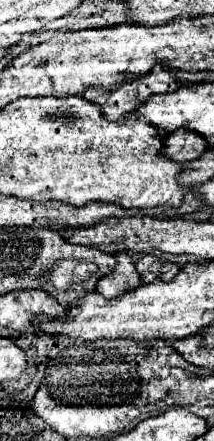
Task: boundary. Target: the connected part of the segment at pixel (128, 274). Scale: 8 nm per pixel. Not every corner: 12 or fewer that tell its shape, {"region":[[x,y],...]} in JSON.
{"region":[[118,252],[114,270],[102,276],[96,292],[104,298],[142,284],[126,252]]}

